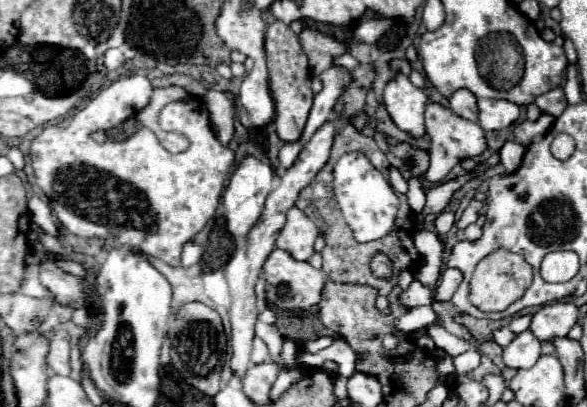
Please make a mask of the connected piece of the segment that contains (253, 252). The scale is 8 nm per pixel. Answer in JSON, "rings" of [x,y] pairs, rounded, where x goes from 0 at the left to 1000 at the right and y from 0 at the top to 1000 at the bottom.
{"rings":[[[554,305],[547,310],[533,339],[516,359],[516,369],[509,373],[509,388],[499,398],[496,413],[486,418],[482,432],[475,432],[465,472],[458,477],[455,496],[451,496],[451,516],[441,536],[441,545],[434,550],[434,560],[424,570],[424,580],[414,590],[414,600],[407,604],[407,614],[397,624],[397,634],[390,639],[390,649],[383,654],[383,683],[390,693],[390,717],[394,717],[394,850],[397,850],[397,880],[394,880],[394,904],[404,924],[414,924],[421,899],[424,899],[424,870],[428,870],[428,840],[434,830],[434,786],[438,786],[438,757],[434,757],[434,693],[445,678],[445,658],[448,644],[455,639],[455,629],[462,624],[462,614],[468,609],[468,585],[475,580],[475,565],[482,560],[482,536],[489,526],[489,516],[503,501],[509,472],[537,437],[537,428],[554,408],[557,388],[560,388],[560,369],[567,354],[567,334],[571,334],[571,314],[567,305]]]}

